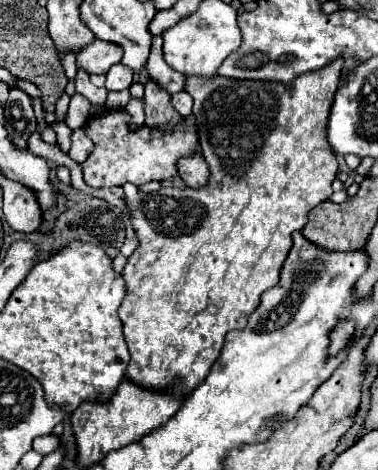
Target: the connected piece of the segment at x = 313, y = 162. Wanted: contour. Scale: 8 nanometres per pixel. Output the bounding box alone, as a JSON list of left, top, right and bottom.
[119,58,343,394]

